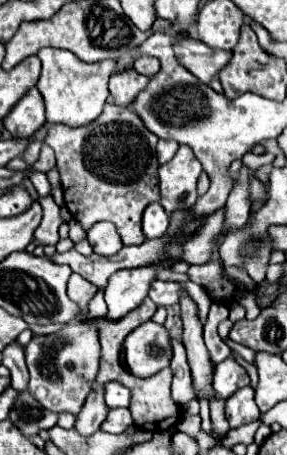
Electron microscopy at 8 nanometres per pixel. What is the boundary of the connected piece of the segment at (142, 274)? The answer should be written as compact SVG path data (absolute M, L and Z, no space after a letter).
M157 266L147 268L133 268L133 270L119 270L111 276L105 286L105 302L107 314L105 320L121 320L127 312L135 310L149 292L151 282L155 280Z

